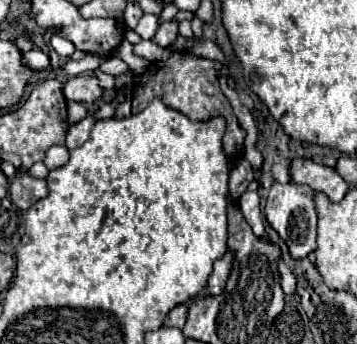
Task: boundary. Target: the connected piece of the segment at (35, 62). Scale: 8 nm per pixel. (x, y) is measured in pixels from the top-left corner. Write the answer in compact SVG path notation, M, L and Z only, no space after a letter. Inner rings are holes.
M31 49L31 51L27 51L27 53L23 53L23 59L21 59L21 63L27 67L29 65L29 69L33 69L33 71L43 71L50 65L49 57L41 50Z

